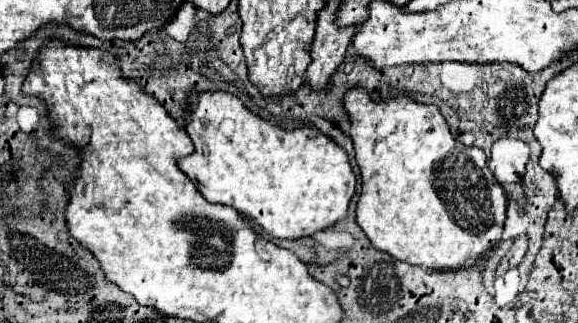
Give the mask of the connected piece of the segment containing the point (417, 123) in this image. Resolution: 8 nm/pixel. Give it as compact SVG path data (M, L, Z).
M350 90L344 96L344 108L350 116L350 136L362 174L356 222L374 248L414 266L456 270L500 244L506 220L504 190L490 172L486 154L454 140L436 106L418 104L406 96L374 102L364 90Z

